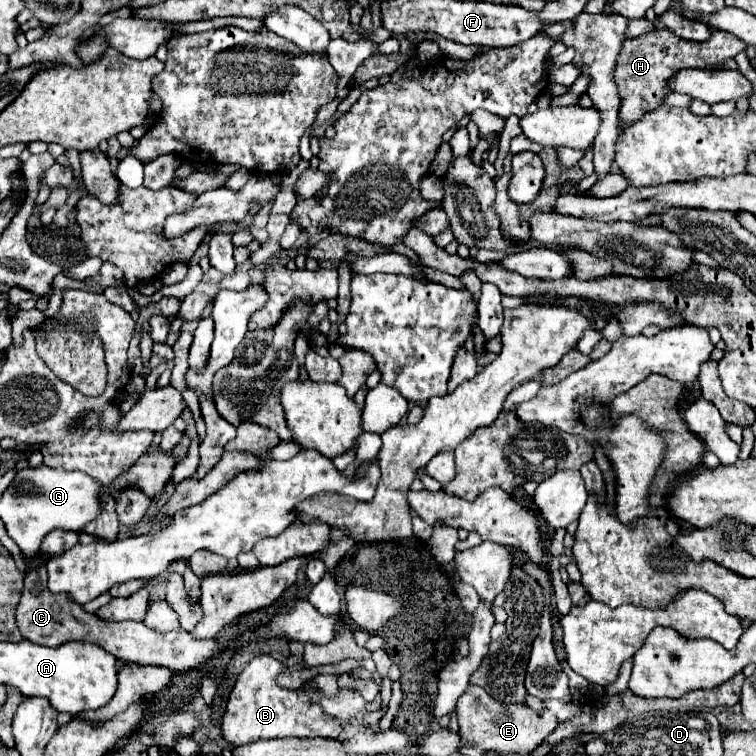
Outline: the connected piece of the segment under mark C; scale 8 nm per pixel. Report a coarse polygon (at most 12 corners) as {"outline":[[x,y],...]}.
{"outline":[[46,574],[24,578],[16,622],[26,640],[92,642],[124,662],[176,674],[220,656],[216,640],[108,622]]}

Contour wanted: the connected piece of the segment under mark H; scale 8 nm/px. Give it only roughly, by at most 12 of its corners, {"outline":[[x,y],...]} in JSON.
{"outline":[[714,30],[628,38],[614,80],[622,126],[656,110],[680,68],[716,68],[746,48]]}

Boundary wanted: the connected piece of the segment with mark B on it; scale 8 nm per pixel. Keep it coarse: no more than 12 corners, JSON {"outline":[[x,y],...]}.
{"outline":[[260,654],[238,676],[222,738],[340,738],[338,720],[274,682]]}

